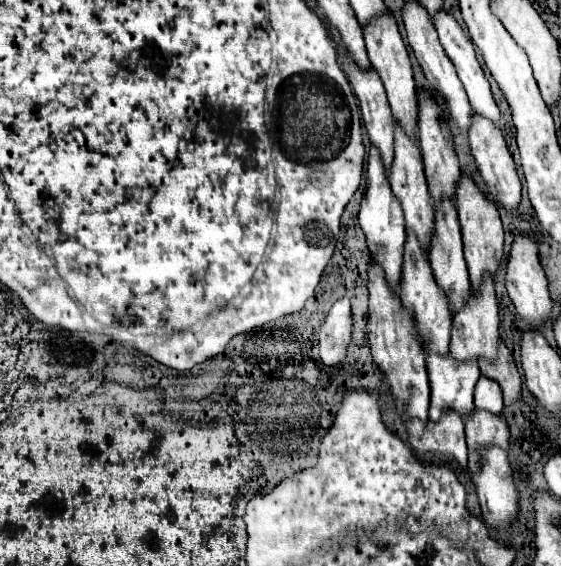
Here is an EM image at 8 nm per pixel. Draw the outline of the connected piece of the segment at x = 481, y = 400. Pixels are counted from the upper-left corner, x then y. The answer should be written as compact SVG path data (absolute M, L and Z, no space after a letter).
M480 375L480 381L476 383L476 391L474 391L474 405L476 409L486 409L490 413L500 415L502 413L502 389L496 381Z

